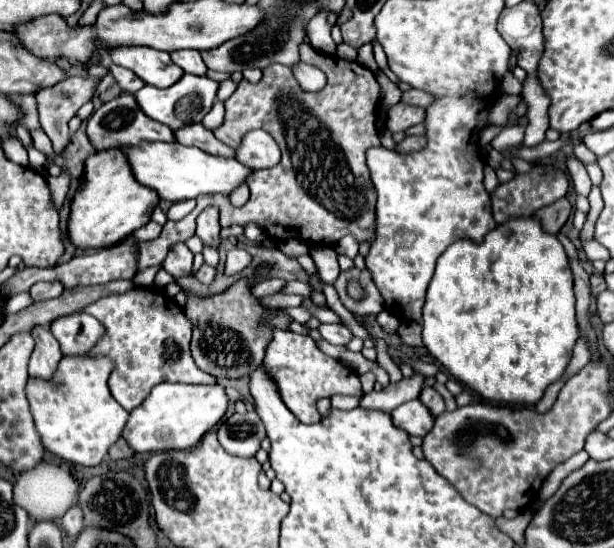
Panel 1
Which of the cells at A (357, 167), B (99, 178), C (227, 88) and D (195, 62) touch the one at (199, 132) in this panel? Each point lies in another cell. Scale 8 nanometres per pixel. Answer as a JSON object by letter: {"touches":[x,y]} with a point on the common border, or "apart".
{"A":{"touches":[222,141]},"B":"apart","C":"apart","D":"apart"}

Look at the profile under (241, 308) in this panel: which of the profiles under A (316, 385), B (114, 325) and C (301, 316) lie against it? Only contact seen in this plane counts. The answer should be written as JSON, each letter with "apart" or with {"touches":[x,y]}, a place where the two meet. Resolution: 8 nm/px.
{"A":{"touches":[271,340]},"B":{"touches":[190,349]},"C":{"touches":[285,313]}}

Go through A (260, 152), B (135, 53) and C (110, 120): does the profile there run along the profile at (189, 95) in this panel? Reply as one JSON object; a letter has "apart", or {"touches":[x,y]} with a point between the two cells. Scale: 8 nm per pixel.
{"A":"apart","B":{"touches":[167,86]},"C":{"touches":[149,116]}}

